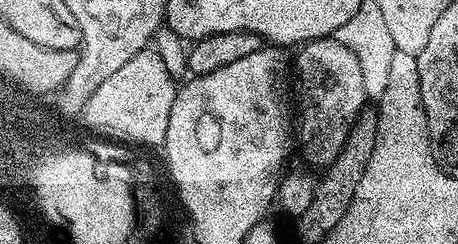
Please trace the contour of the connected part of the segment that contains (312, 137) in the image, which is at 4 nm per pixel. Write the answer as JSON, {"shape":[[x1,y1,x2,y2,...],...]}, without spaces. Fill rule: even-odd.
{"shape":[[333,37,310,39,298,51,299,56,293,59,293,71,295,67,299,74,301,153,307,162,326,167,339,155,356,117,366,106,360,62]]}

